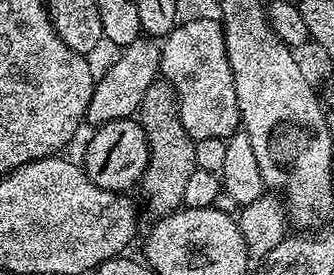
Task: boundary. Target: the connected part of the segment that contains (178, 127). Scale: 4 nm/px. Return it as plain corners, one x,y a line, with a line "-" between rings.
163,77
147,85
139,112
141,128
145,130
149,146
147,169
139,184
139,191
145,194
145,207
153,217
170,215
183,204
183,189
191,173
195,173
195,141
183,129
183,121
177,112
177,94
173,86

